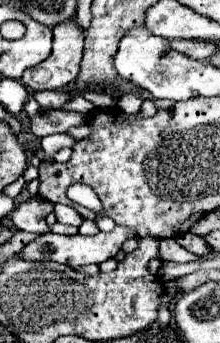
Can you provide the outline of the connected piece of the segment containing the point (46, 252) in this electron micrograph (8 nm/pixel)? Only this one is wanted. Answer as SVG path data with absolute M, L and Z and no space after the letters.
M116 226L112 232L98 232L96 236L82 236L82 234L76 234L76 236L62 236L62 234L42 234L38 236L36 240L32 240L30 244L26 244L18 256L22 256L22 260L38 260L38 262L44 262L44 260L52 260L52 262L58 262L58 264L66 264L66 266L72 266L72 268L80 268L80 266L86 266L86 264L100 264L108 258L114 258L124 240L126 238L132 238L136 236L130 228L122 228L122 226Z

